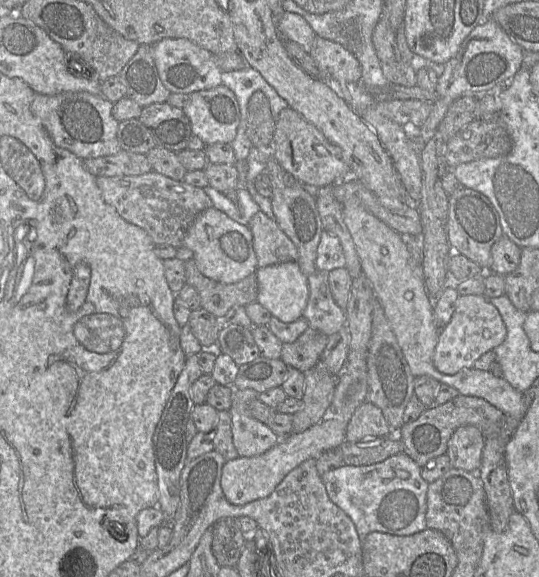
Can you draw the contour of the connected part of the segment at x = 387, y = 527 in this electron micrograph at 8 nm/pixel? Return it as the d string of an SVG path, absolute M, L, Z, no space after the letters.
M399 453L372 465L344 465L323 474L322 480L331 501L340 507L354 522L363 546L366 536L374 531L407 536L427 528L426 512L429 483L423 479L421 470L422 467L407 454Z

